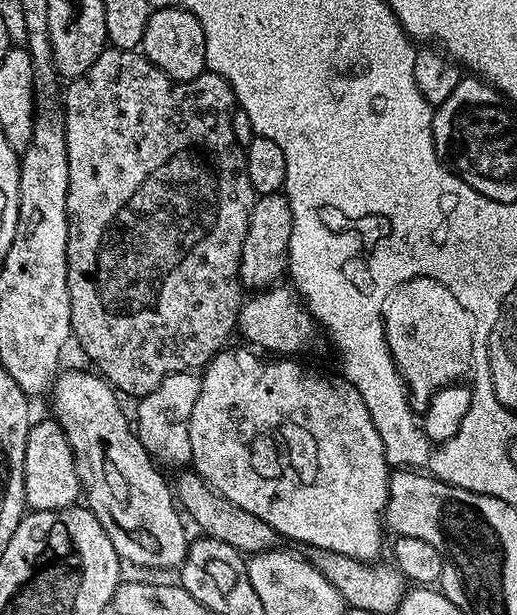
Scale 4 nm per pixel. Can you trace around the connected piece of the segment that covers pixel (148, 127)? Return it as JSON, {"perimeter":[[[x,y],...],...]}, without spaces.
{"perimeter":[[[109,45],[97,58],[95,65],[91,65],[87,73],[72,80],[68,86],[63,91],[63,110],[69,174],[67,293],[71,297],[71,335],[75,343],[77,339],[82,353],[94,363],[92,366],[96,374],[122,396],[133,395],[134,400],[139,400],[147,393],[159,389],[159,381],[163,381],[171,373],[200,372],[213,360],[213,356],[230,342],[229,334],[232,331],[234,334],[243,302],[241,286],[243,241],[247,237],[251,209],[259,196],[251,185],[251,177],[247,177],[245,147],[235,141],[232,117],[235,100],[231,85],[223,76],[206,69],[199,77],[179,83],[158,69],[140,50],[124,51]]]}

